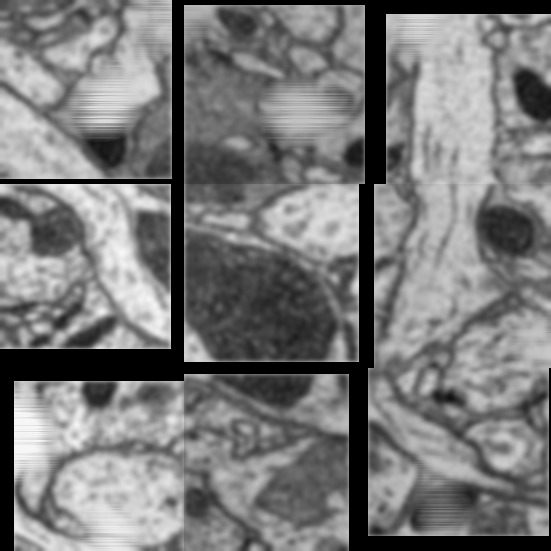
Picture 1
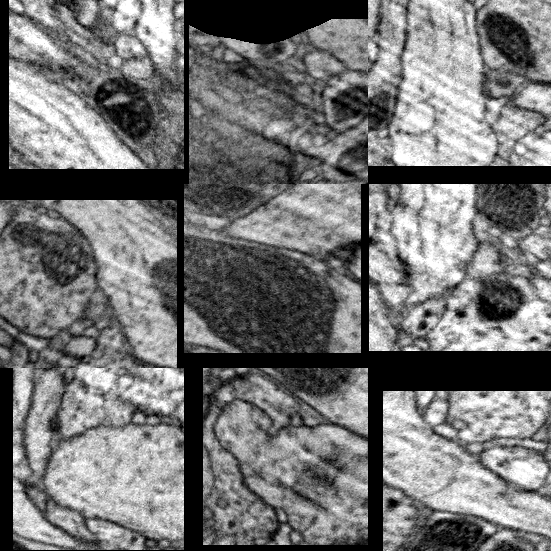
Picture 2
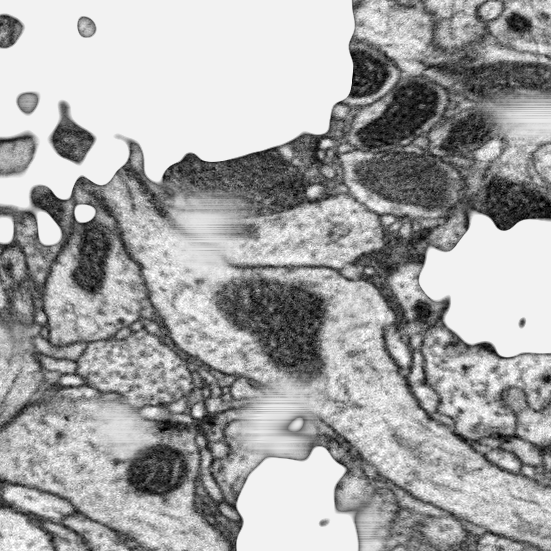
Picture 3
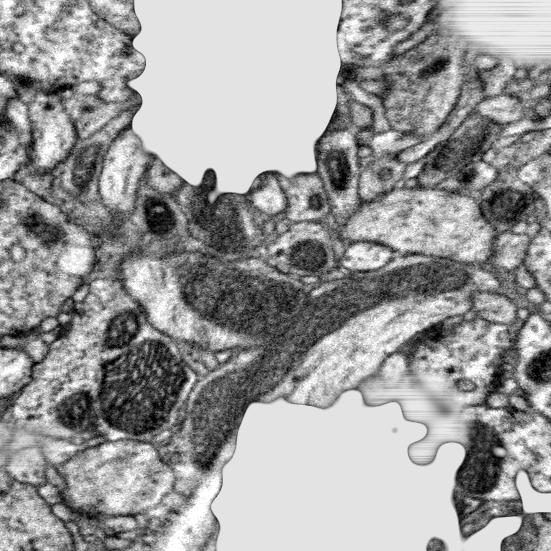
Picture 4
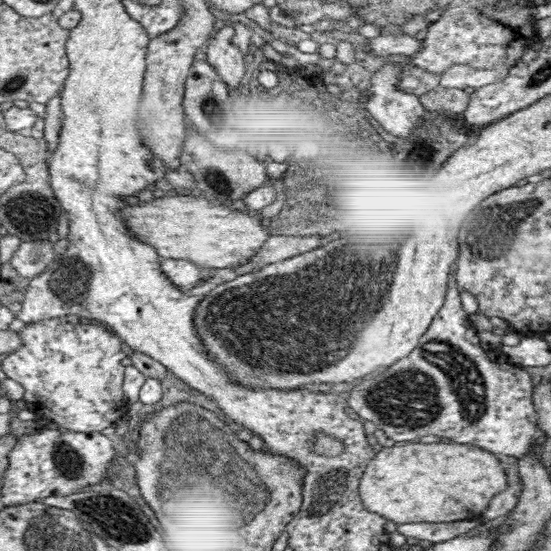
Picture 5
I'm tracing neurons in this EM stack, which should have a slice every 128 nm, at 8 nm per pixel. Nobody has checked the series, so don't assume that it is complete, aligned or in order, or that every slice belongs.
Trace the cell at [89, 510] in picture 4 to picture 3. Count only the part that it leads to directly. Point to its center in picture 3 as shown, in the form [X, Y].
[135, 473]

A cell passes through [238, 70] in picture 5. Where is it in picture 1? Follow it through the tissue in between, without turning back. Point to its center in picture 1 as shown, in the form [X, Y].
[309, 62]

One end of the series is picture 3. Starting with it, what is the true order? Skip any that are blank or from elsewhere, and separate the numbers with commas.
3, 2, 1, 5, 4

